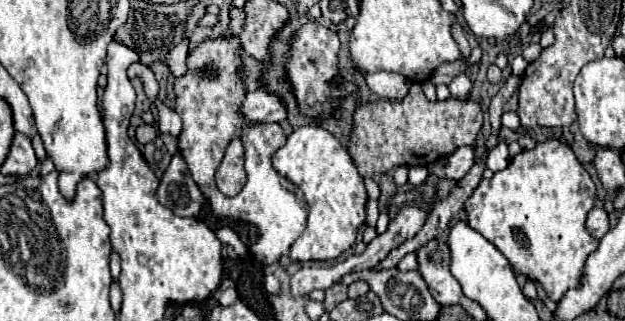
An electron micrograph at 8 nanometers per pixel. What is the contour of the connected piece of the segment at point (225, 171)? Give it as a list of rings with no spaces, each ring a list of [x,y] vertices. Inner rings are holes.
[[[231,141],[219,167],[219,187],[223,193],[227,193],[227,197],[233,197],[241,191],[245,177],[247,175],[243,169],[243,143]]]

